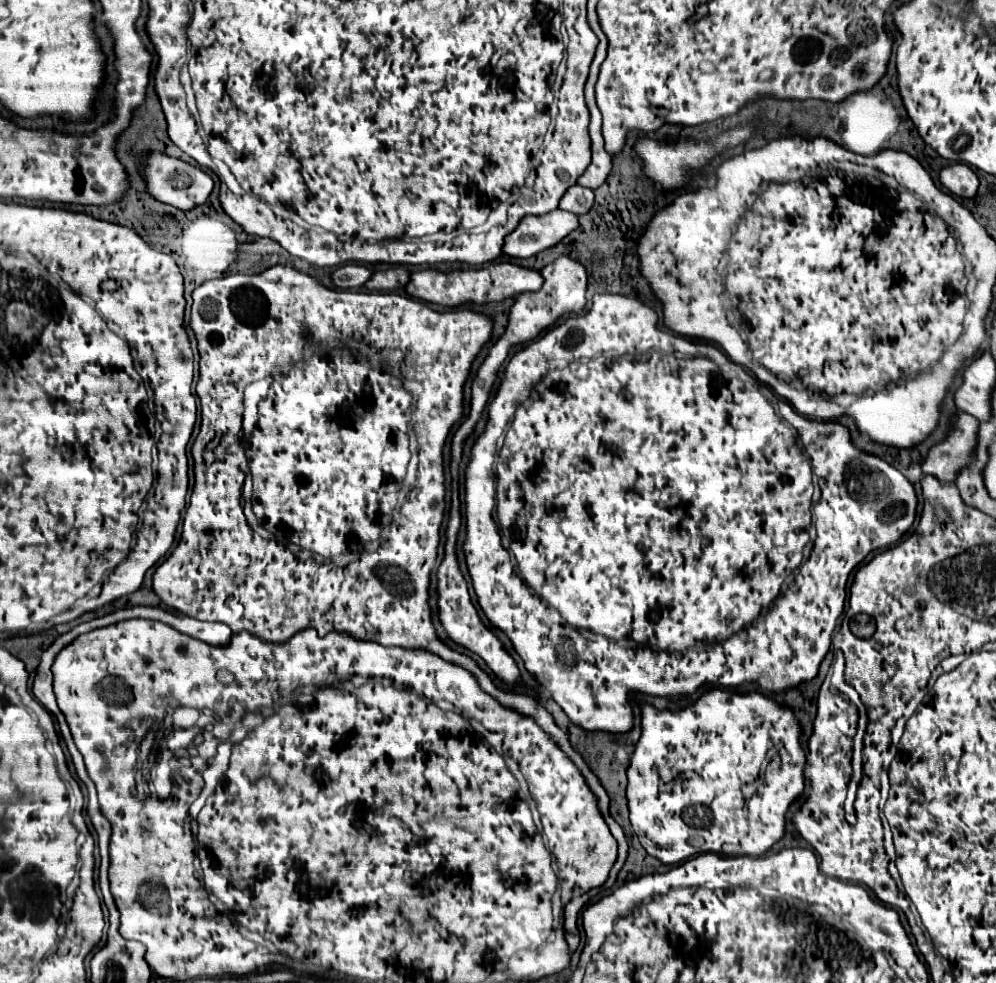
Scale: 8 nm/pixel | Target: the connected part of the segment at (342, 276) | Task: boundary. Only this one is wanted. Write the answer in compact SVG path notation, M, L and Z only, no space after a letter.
M348 263L332 273L332 281L340 289L362 289L362 285L372 277L372 269L358 263Z

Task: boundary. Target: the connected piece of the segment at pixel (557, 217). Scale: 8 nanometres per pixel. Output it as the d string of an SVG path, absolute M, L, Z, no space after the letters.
M550 211L548 215L530 215L504 239L504 255L528 259L578 229L578 217L570 211Z

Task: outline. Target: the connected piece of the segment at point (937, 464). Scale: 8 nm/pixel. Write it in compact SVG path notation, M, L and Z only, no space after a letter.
M958 411L954 417L956 431L952 431L944 443L930 449L922 469L926 475L940 479L940 483L954 483L960 467L968 467L972 463L972 447L976 447L976 427L978 419L972 415Z

